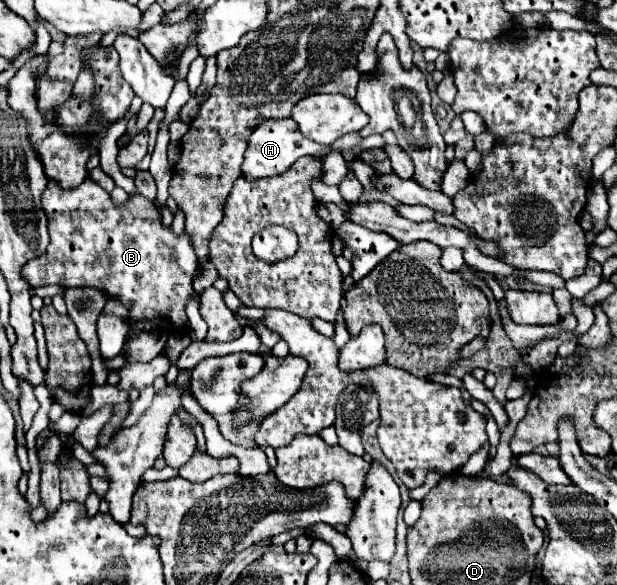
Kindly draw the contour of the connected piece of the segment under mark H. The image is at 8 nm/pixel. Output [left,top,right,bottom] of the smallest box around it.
[241,117,362,179]

